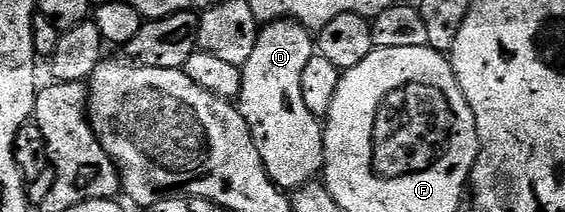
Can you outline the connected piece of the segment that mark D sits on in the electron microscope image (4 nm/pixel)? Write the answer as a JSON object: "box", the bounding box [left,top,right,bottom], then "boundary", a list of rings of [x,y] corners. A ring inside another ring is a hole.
{"box":[239,18,325,190],"boundary":[[[282,18],[273,21],[272,24],[264,25],[258,31],[255,50],[251,50],[251,58],[247,58],[245,67],[241,69],[241,95],[239,97],[241,113],[251,130],[251,138],[255,138],[255,150],[259,150],[259,158],[263,158],[263,166],[267,170],[267,174],[273,179],[273,183],[282,190],[296,190],[305,184],[316,181],[322,175],[325,166],[325,133],[323,131],[322,121],[315,114],[311,114],[311,110],[307,110],[306,104],[303,103],[303,70],[307,66],[307,62],[311,62],[314,54],[314,33],[310,29],[304,28],[302,24],[297,23],[296,20]]]}

